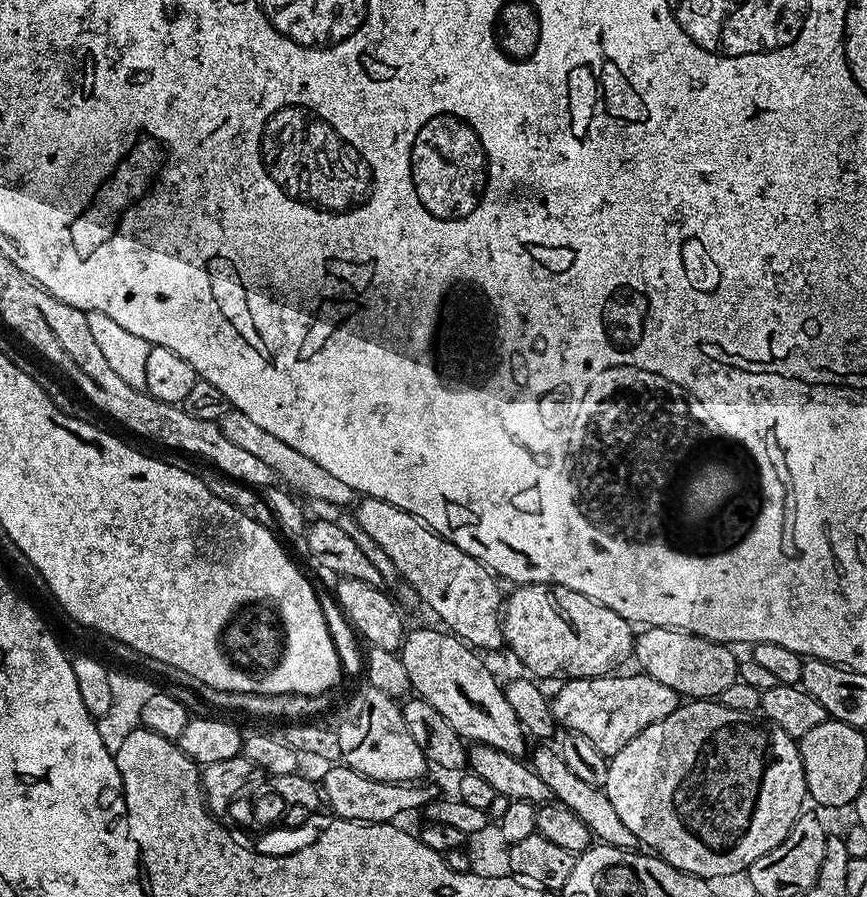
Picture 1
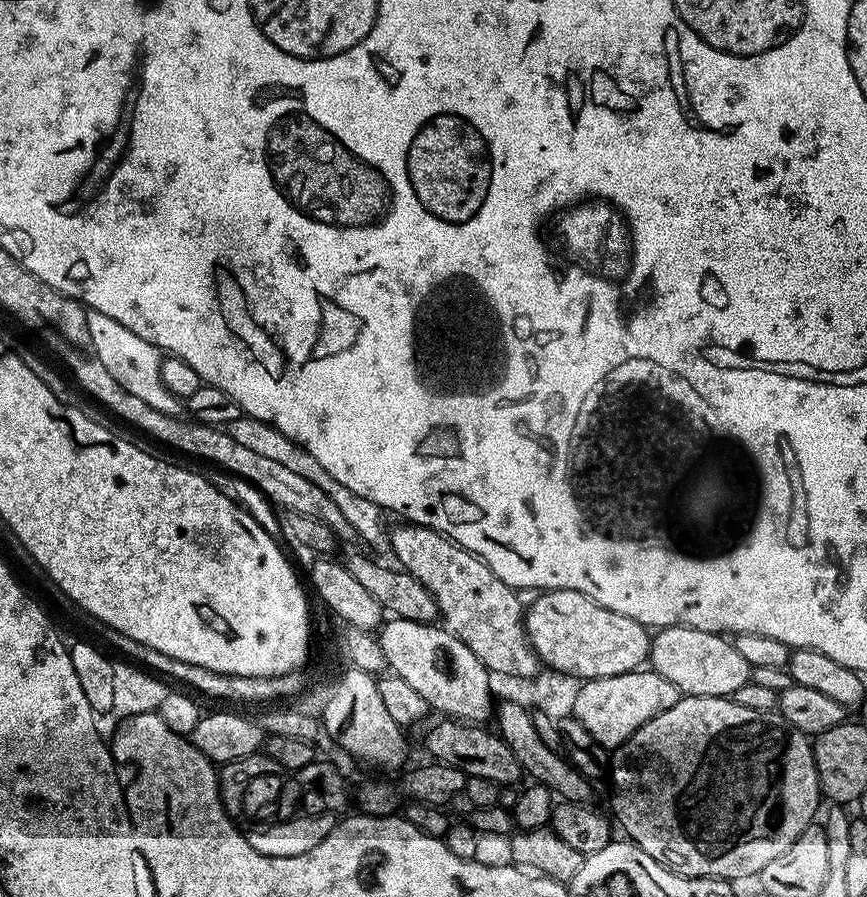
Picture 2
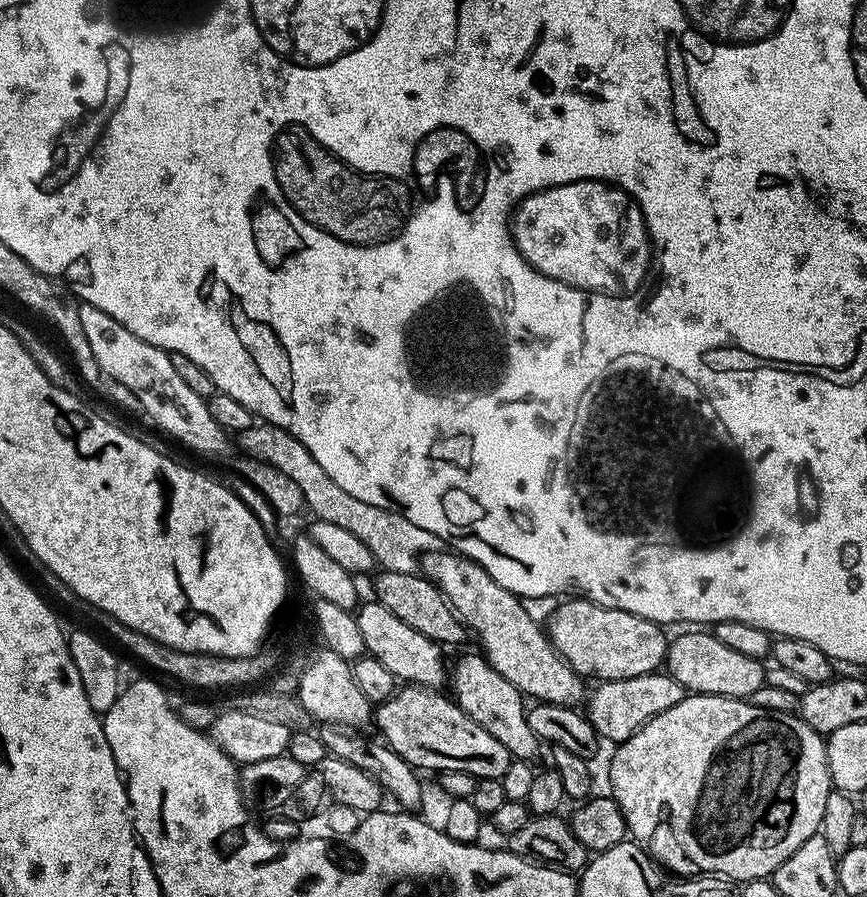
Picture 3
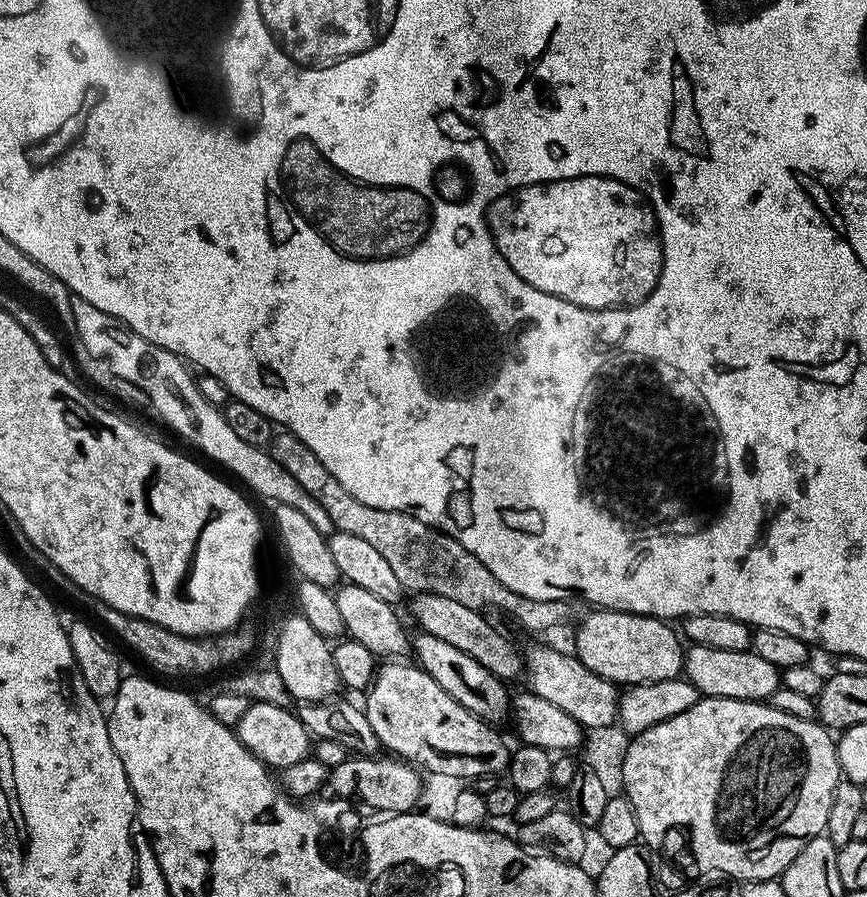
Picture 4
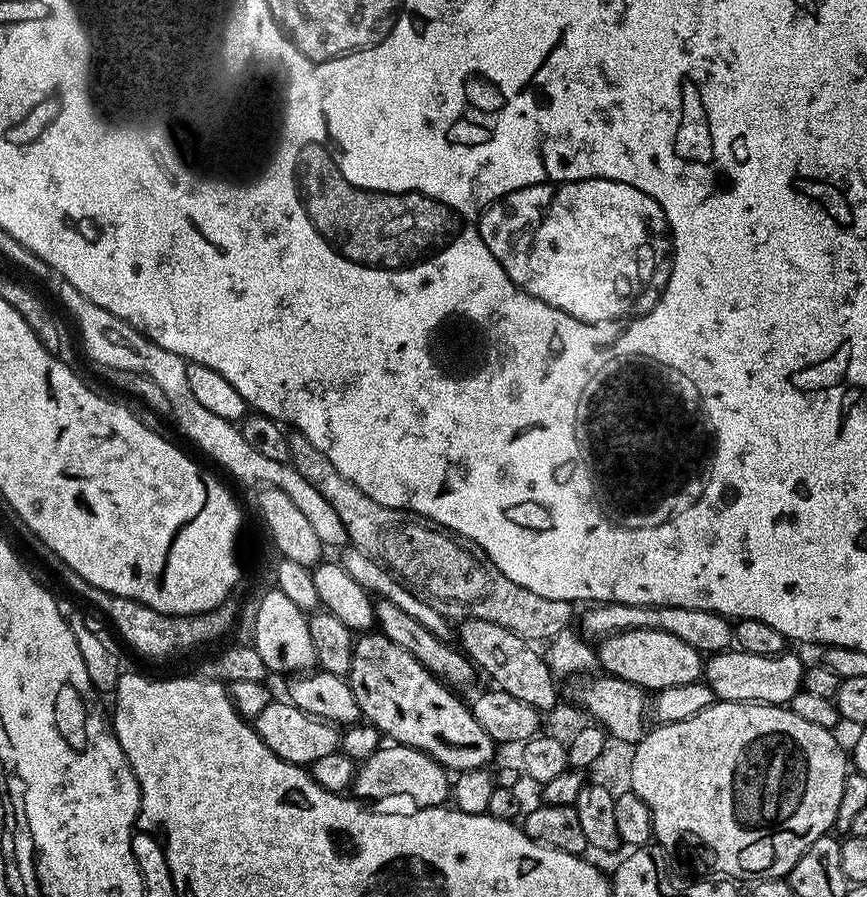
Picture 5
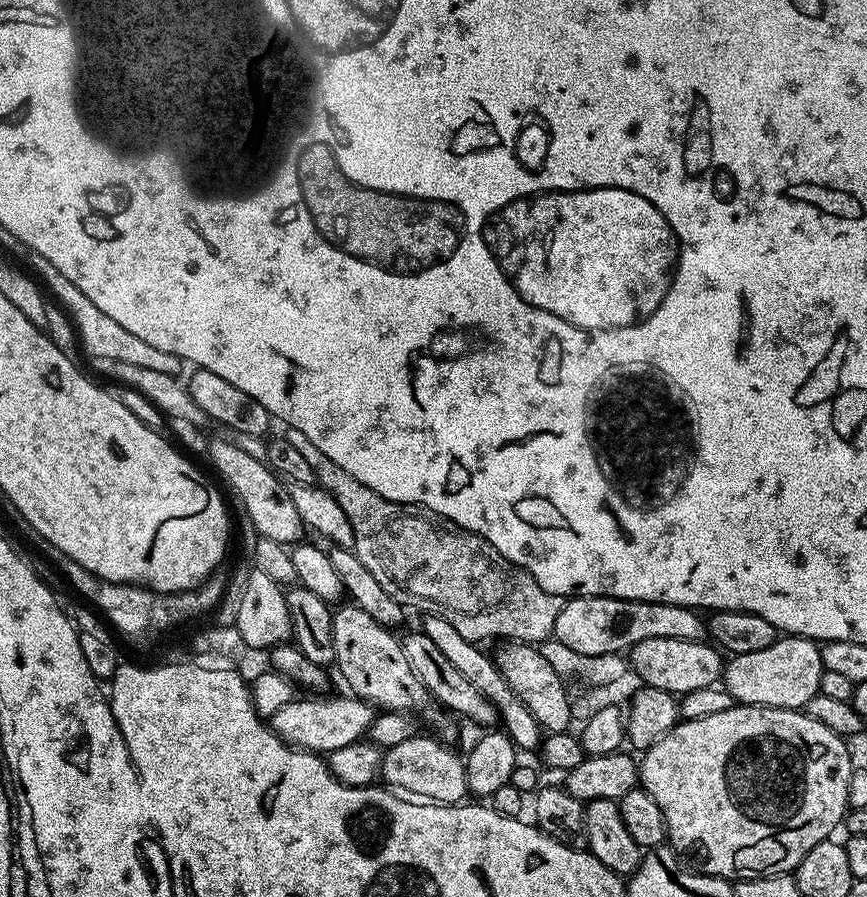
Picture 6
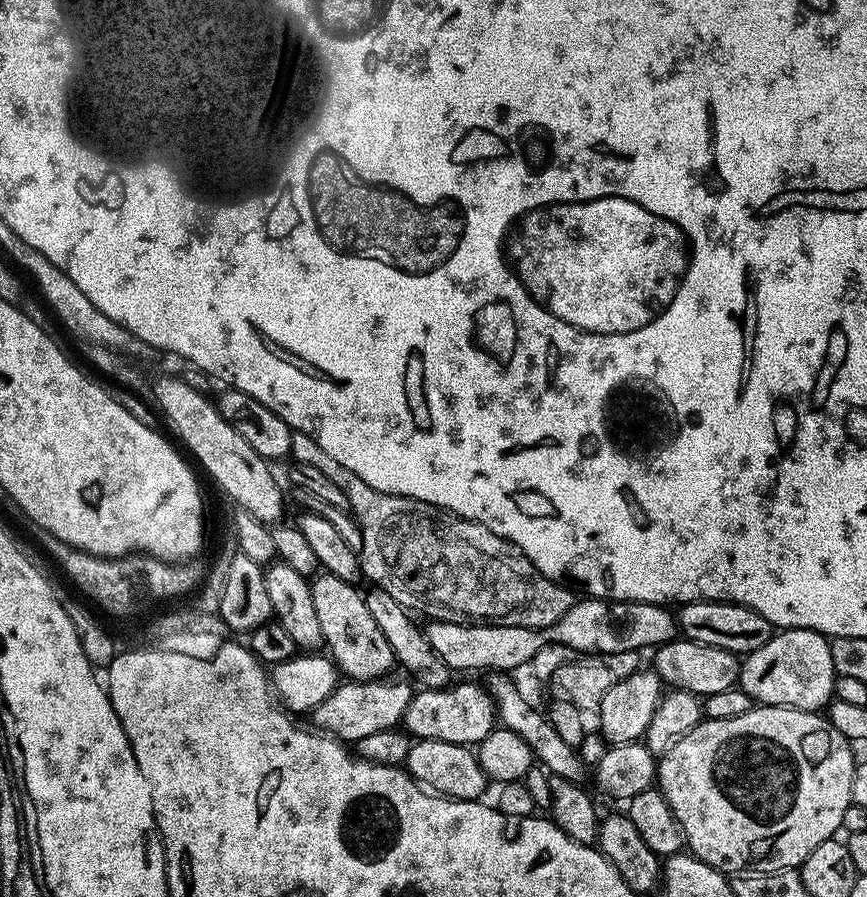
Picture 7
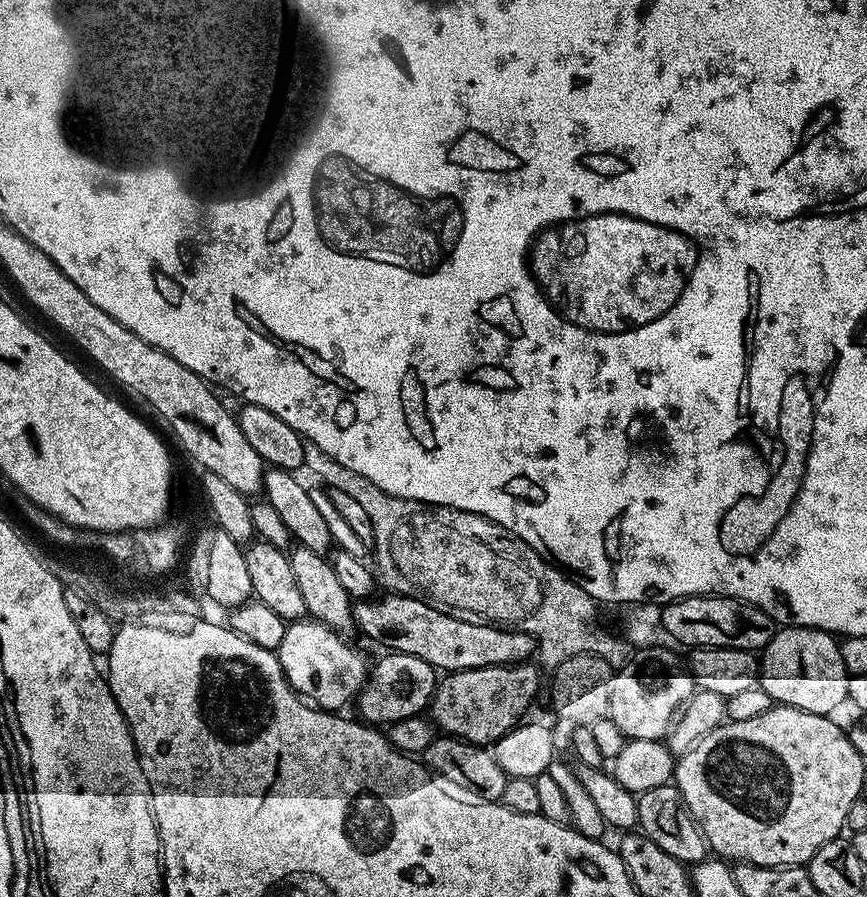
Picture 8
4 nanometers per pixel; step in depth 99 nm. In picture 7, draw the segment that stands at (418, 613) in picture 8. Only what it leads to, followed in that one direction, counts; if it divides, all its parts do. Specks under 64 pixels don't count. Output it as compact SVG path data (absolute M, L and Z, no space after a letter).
M433 620L423 629L424 636L434 654L451 670L482 670L514 672L514 669L529 665L546 644L552 643L553 626L542 629L501 624L455 624L445 620Z

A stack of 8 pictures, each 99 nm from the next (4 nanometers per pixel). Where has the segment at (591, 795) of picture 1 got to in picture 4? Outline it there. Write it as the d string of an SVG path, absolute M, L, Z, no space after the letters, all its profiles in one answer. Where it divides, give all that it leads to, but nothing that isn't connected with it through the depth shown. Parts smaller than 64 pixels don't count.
M417 631L411 637L410 652L416 655L415 663L423 672L430 674L430 678L434 678L434 682L438 682L438 686L442 686L442 690L454 698L454 702L470 710L479 720L497 722L509 715L510 692L504 689L507 688L505 681L486 670L482 663L476 662L469 654L462 654L462 650L450 646L450 642L442 642L442 638L434 638L434 634L422 631Z

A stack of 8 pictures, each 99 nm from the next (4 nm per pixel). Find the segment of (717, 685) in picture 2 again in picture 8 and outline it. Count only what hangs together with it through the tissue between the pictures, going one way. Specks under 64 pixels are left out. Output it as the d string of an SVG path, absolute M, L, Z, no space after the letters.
M784 626L777 631L759 657L758 687L766 690L777 705L828 716L848 698L848 677L837 637L816 628Z

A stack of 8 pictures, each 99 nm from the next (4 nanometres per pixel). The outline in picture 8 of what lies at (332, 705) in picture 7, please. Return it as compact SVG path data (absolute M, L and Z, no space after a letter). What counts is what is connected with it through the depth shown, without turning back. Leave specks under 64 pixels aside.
M391 650L383 654L385 656L377 664L371 665L364 689L358 697L359 719L373 726L391 726L402 722L403 719L421 715L431 705L438 683L437 669L432 668L430 662L414 658L414 654L402 654Z

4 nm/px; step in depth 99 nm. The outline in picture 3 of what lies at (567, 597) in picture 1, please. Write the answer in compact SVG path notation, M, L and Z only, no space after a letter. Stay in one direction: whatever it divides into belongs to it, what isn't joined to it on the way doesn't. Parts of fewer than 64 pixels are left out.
M568 598L557 603L556 613L547 621L546 631L556 651L567 660L569 666L581 678L593 676L593 681L596 682L638 678L642 674L650 674L665 663L668 655L669 637L664 636L665 629L661 625L626 610L603 608L587 598Z

